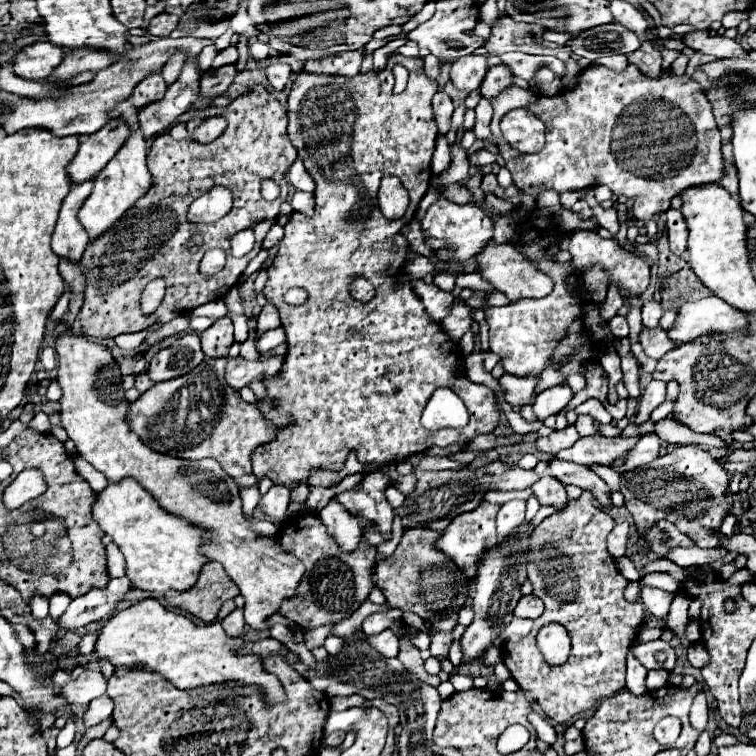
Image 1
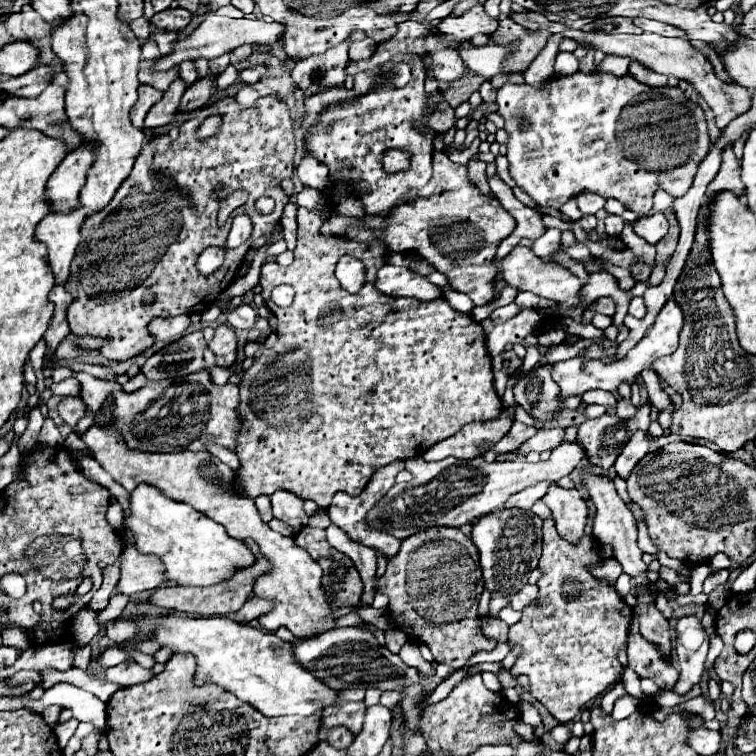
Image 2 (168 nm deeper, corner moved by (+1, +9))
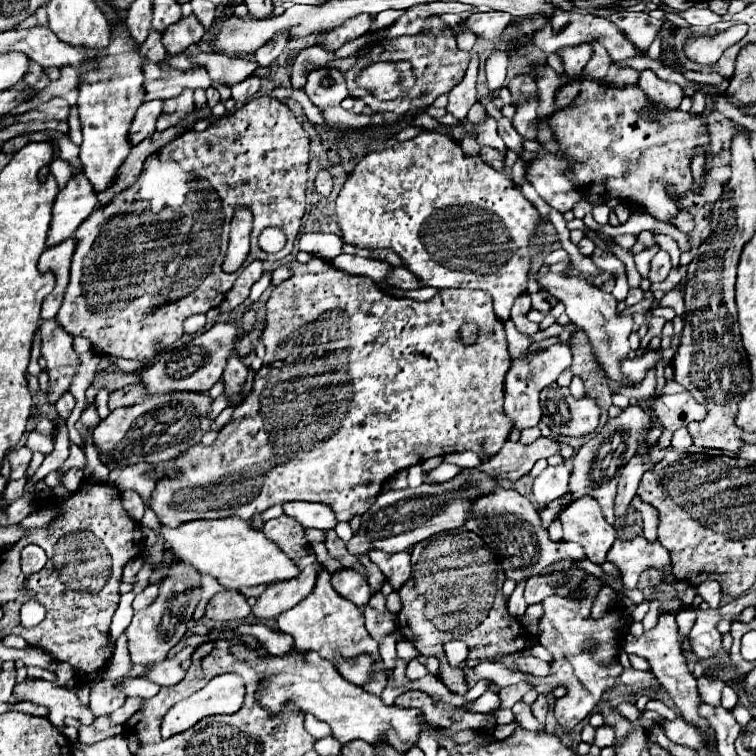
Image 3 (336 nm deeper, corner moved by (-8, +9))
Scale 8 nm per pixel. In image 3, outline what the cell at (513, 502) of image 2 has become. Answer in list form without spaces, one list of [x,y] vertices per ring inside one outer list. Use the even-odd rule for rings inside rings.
[[[567,465],[547,467],[533,483],[533,501],[541,505],[541,503],[551,503],[563,497],[569,483],[569,473],[571,471]]]

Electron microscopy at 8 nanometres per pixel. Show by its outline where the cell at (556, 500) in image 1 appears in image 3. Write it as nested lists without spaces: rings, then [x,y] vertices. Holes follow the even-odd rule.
[[[591,497],[573,501],[559,515],[563,525],[563,541],[579,543],[585,557],[595,565],[603,565],[607,551],[613,547],[617,535],[613,525],[609,525],[599,509],[599,503]]]

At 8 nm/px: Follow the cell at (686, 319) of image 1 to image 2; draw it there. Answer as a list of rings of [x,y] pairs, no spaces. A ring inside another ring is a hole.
[[[670,299],[662,311],[658,313],[656,317],[656,323],[646,331],[646,335],[642,337],[642,341],[628,351],[626,357],[622,359],[614,359],[614,357],[606,357],[602,361],[594,361],[594,359],[584,359],[584,357],[574,357],[574,359],[568,359],[564,363],[556,363],[554,365],[554,381],[558,383],[560,387],[560,395],[558,395],[558,403],[564,403],[568,397],[576,397],[576,395],[582,395],[584,391],[590,391],[590,389],[604,389],[604,391],[612,391],[616,393],[618,385],[622,381],[628,381],[632,383],[640,371],[644,371],[646,367],[652,365],[652,361],[656,361],[658,357],[664,357],[664,355],[670,355],[676,351],[678,347],[678,337],[680,337],[680,331],[684,327],[684,313],[682,313],[682,307]]]

